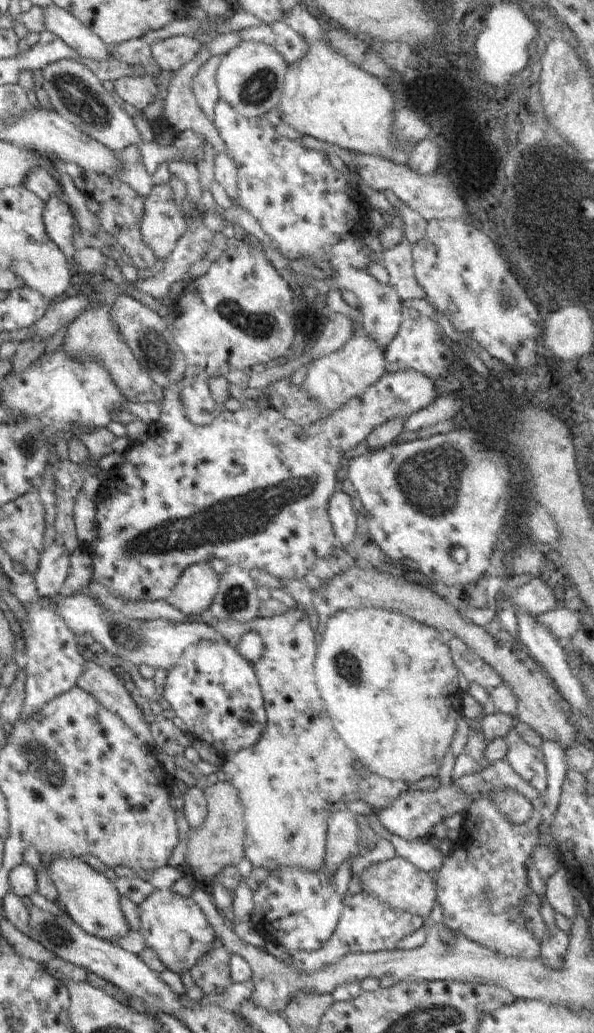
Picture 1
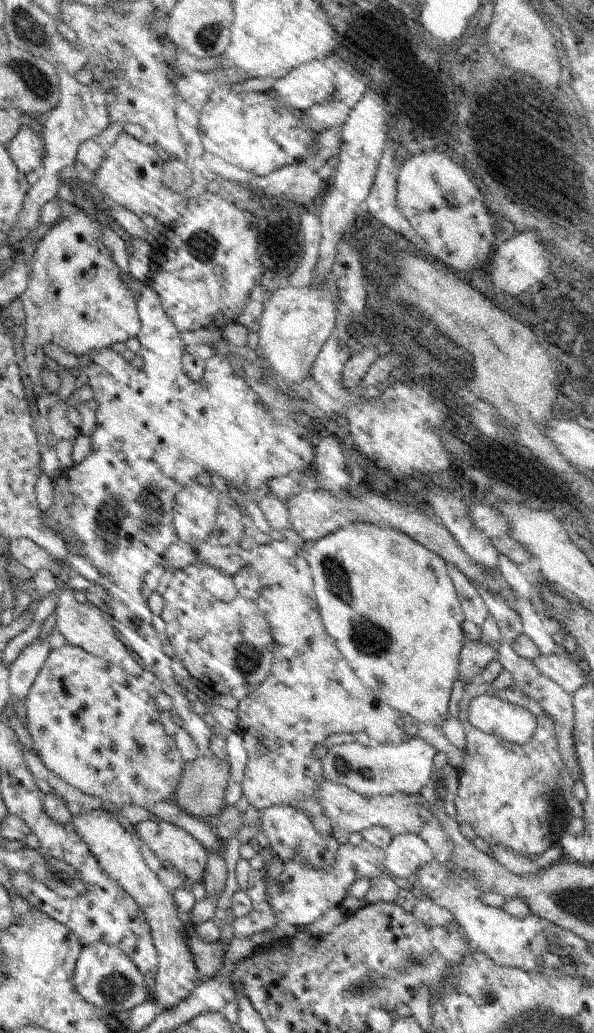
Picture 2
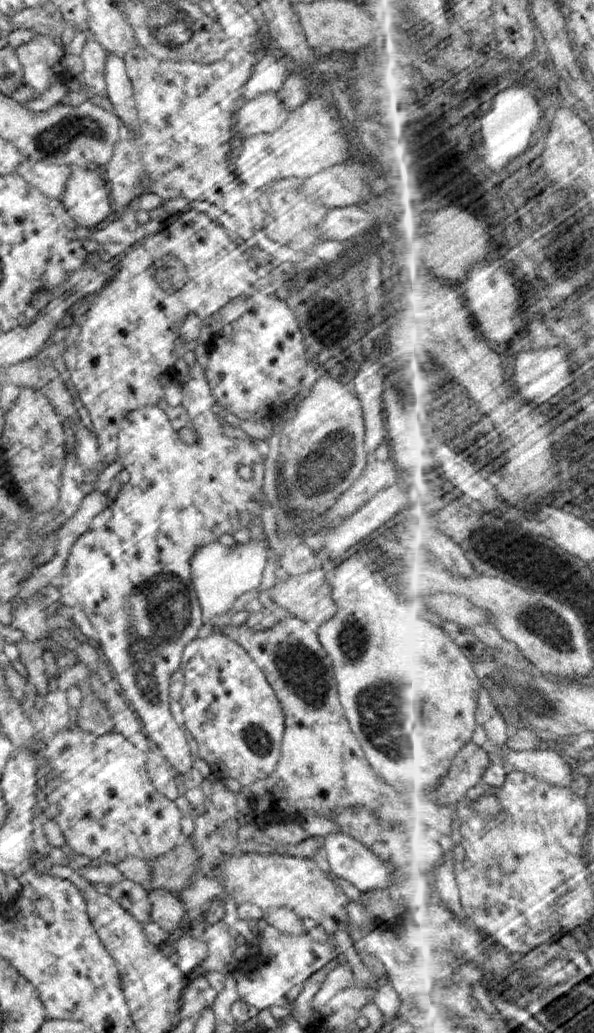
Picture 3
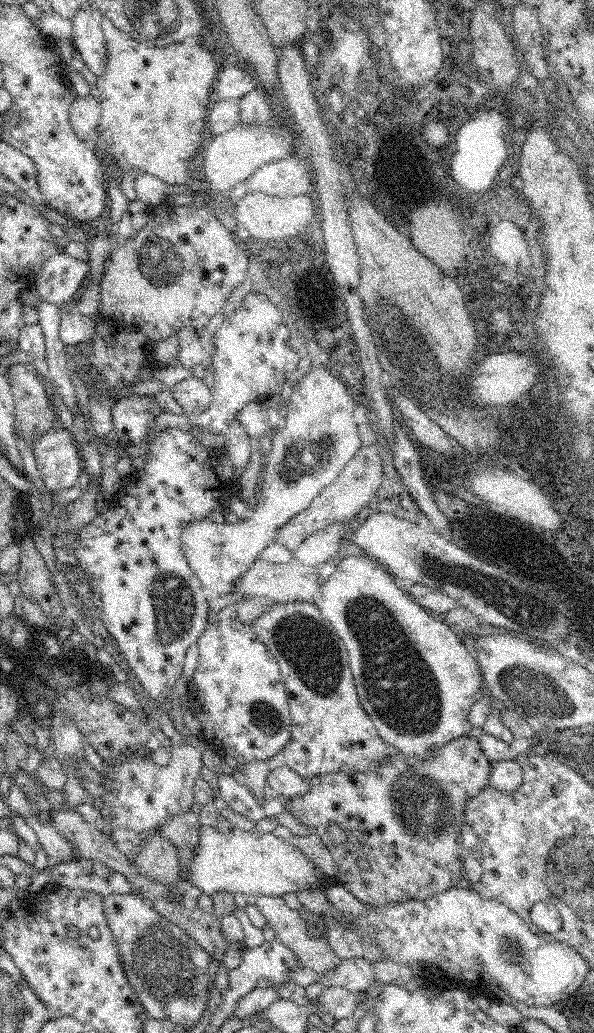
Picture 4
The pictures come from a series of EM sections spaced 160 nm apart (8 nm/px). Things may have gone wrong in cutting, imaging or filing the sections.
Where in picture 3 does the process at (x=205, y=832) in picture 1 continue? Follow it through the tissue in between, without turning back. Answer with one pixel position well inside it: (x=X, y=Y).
(x=171, y=873)

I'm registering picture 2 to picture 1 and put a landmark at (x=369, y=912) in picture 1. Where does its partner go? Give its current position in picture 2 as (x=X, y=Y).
(x=381, y=840)

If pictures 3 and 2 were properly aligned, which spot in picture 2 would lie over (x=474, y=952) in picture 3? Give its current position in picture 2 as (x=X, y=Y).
(x=487, y=860)

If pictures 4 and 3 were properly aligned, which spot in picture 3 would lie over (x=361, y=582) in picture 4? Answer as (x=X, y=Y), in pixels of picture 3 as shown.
(x=354, y=602)

